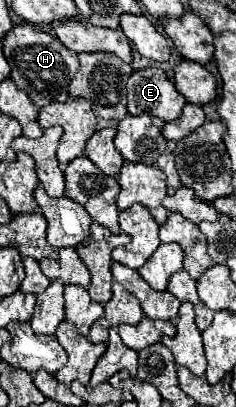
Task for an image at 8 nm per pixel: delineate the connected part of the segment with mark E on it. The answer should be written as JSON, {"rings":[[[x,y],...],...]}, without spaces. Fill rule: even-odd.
{"rings":[[[146,67],[130,75],[128,83],[130,115],[148,113],[164,121],[174,121],[182,113],[184,105],[186,101],[160,67]]]}

